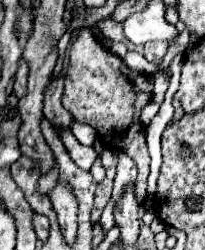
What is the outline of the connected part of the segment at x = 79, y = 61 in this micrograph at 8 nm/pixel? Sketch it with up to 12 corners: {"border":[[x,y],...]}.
{"border":[[83,27],[71,45],[63,107],[139,167],[141,109],[153,83]]}

